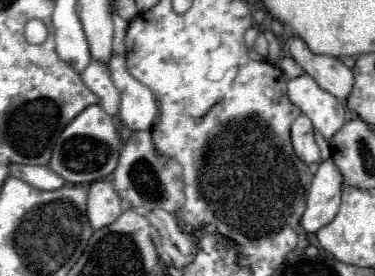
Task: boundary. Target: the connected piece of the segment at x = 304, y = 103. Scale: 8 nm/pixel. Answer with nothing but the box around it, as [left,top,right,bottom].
[287,75,345,139]

